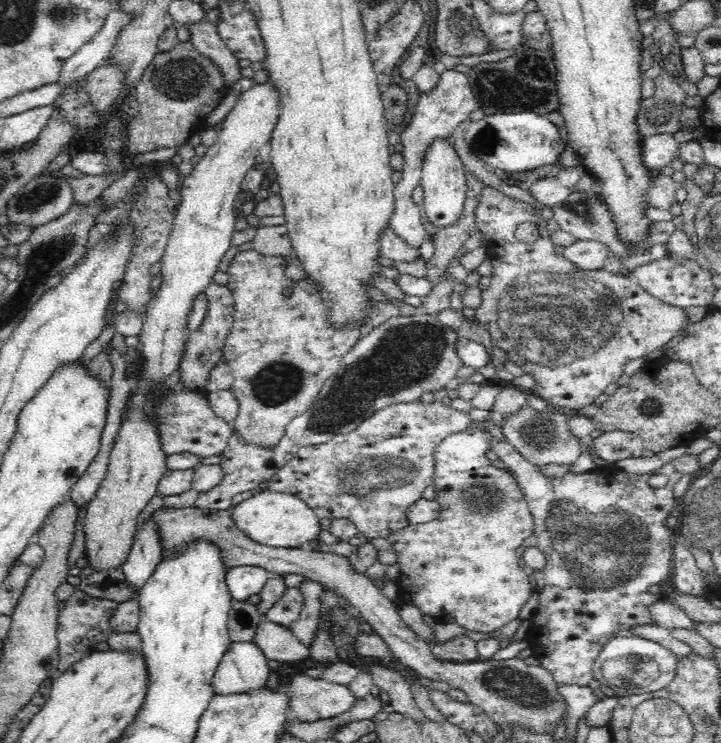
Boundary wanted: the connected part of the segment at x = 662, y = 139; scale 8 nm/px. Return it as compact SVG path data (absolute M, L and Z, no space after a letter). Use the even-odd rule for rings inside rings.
M664 133L645 137L641 143L642 160L653 173L659 172L680 156L679 142L674 133Z

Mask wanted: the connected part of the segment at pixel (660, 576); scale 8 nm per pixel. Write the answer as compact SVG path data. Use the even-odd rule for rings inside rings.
M492 440L491 450L493 450L497 455L498 459L506 463L506 470L518 483L519 488L522 489L524 493L525 500L527 502L527 507L531 512L534 519L534 533L538 539L537 548L540 548L542 552L546 554L546 566L543 568L543 573L545 576L544 587L538 591L538 606L535 608L532 617L530 618L530 633L526 636L528 640L529 649L532 655L540 661L540 666L546 668L547 671L551 672L551 676L554 677L556 683L562 686L574 685L575 687L588 687L589 683L594 679L593 676L593 666L594 660L598 658L600 651L606 647L614 636L618 636L618 632L624 632L624 630L630 630L630 628L641 627L644 624L653 624L653 616L650 615L648 609L645 605L640 603L638 596L642 592L646 592L652 584L659 584L662 580L668 578L668 574L671 573L672 568L672 528L676 525L678 517L671 517L670 514L673 511L680 511L680 509L674 509L674 495L672 490L674 485L684 476L692 475L696 473L696 476L703 473L699 468L699 458L698 456L690 456L685 454L677 460L672 460L668 462L665 466L654 470L651 474L629 474L621 469L616 472L610 470L610 472L604 472L604 474L596 474L596 472L586 472L586 473L567 473L561 478L546 478L544 474L541 474L540 468L531 464L528 460L525 460L520 453L518 453L514 448L510 447L510 444L506 442L498 442L498 440ZM652 475L666 475L668 477L668 484L662 486L662 488L652 488L648 484L648 480Z

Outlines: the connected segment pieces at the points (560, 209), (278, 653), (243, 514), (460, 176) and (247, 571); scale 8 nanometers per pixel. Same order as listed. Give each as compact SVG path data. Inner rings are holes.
M571 190L568 198L561 204L552 207L553 218L557 220L560 228L570 233L577 240L598 241L605 244L610 249L612 257L624 259L627 257L627 251L624 250L623 244L619 242L616 235L614 221L611 219L611 212L607 211L606 204L594 194L594 190L580 192L579 190Z
M268 620L258 624L253 643L262 649L267 660L280 663L304 660L311 654L310 648L303 646L291 629Z
M264 490L254 493L250 498L232 506L230 515L233 516L235 526L245 533L251 540L276 548L305 547L312 540L317 539L322 528L320 518L305 500L293 494Z
M451 138L438 139L429 147L425 163L422 164L421 186L424 189L426 218L436 228L452 227L458 222L459 216L462 216L465 208L466 190L468 190L466 173Z
M238 565L230 567L226 572L226 585L232 599L246 601L249 596L259 594L270 575L271 573L259 566Z

